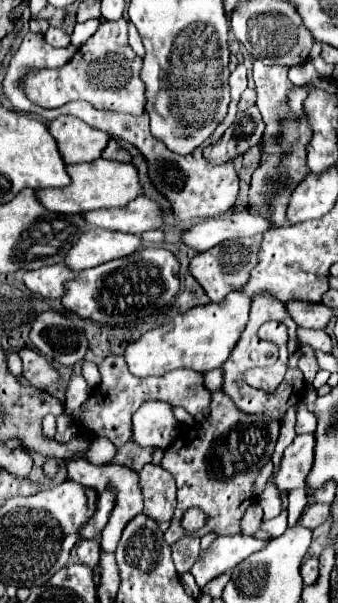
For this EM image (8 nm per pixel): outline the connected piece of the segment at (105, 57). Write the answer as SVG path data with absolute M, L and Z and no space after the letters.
M101 21L97 33L79 47L73 59L59 69L31 71L25 79L27 97L41 107L59 107L69 101L83 99L95 109L141 115L145 111L145 85L141 81L143 59L137 57L127 43L127 21Z

